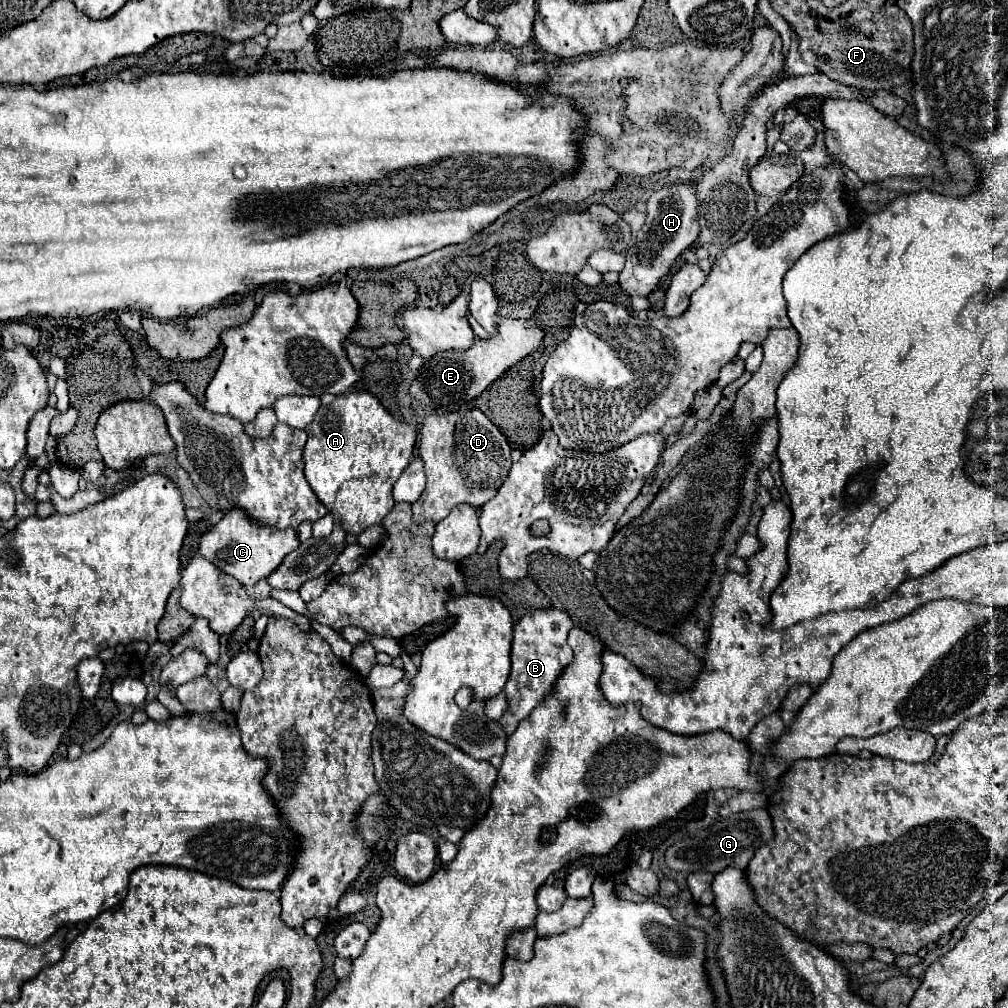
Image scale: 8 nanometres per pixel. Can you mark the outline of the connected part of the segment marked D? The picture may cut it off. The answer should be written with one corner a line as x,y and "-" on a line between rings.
479,409
425,417
419,455
425,463
427,487
413,503
413,519
417,525
425,521
439,523
461,503
479,509
497,495
511,467
511,447
505,435

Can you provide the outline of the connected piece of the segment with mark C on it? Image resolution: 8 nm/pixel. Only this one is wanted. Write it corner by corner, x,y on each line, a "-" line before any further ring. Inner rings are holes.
231,511
213,527
213,531
203,535
199,555
219,567
223,573
235,577
241,585
251,587
257,581
267,579
271,571
279,567
285,555
295,551
295,547
299,547
297,531
275,531
271,527
255,527
251,519
243,515
243,511

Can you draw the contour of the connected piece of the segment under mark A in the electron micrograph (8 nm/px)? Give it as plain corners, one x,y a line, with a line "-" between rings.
349,391
339,395
333,403
321,405
313,419
313,425
309,425
305,433
309,437
303,449
305,477
319,501
335,517
335,523
341,523
345,531
351,531
355,535
363,533
371,525
381,523
387,511
391,511
391,507
395,505
391,489
399,475
405,471
405,467
411,463
417,439
415,427
405,421
393,419
379,403
379,399
369,391

